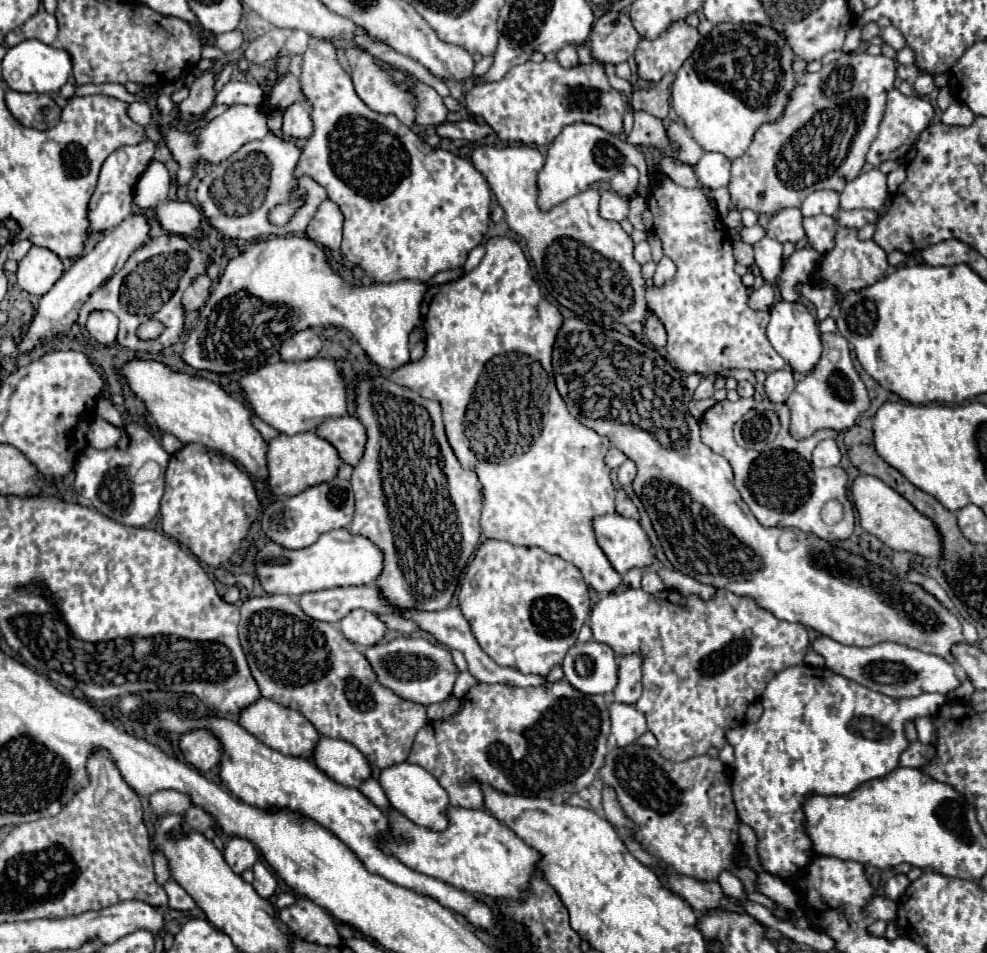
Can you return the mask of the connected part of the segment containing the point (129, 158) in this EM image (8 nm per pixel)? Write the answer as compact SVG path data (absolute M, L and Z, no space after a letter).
M145 139L137 145L125 145L125 147L117 149L105 159L101 173L99 173L97 189L95 189L91 203L89 203L89 221L91 221L89 231L91 233L103 231L103 229L113 229L125 217L129 217L133 213L131 211L133 209L133 185L139 179L139 175L145 171L145 167L151 163L153 151L155 151L155 143Z

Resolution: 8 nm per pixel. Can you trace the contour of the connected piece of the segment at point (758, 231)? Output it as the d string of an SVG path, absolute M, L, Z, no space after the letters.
M755 225L755 227L743 227L743 231L735 237L735 239L743 239L745 243L749 243L749 245L755 245L759 239L763 239L765 237L765 231L763 231L763 227L759 227L759 225Z

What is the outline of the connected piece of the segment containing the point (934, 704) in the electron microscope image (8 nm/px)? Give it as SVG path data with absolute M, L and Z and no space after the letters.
M799 665L799 667L789 667L789 669L783 669L781 673L775 675L773 681L769 681L767 689L763 691L761 695L761 703L763 703L763 715L757 723L747 723L743 725L743 731L731 731L725 735L727 737L727 743L735 749L735 761L731 765L731 773L733 773L733 779L731 779L731 789L733 789L733 799L735 799L735 807L737 807L737 815L743 823L747 823L749 827L753 827L753 831L757 833L757 855L759 855L759 863L763 865L763 869L775 877L781 877L781 879L789 879L789 877L795 877L799 875L811 861L811 841L809 837L805 835L805 829L803 829L803 811L801 811L801 805L805 801L807 795L811 793L819 793L819 795L847 795L851 793L855 787L863 785L865 781L871 781L871 779L877 779L877 777L885 777L887 773L891 773L893 769L897 769L899 765L899 755L907 749L909 741L905 739L905 733L903 733L903 723L905 721L913 721L917 717L923 717L923 715L935 715L939 705L943 705L943 701L947 701L941 693L923 693L919 697L911 697L911 699L893 699L893 697L887 697L883 693L877 693L877 691L871 691L871 689L865 689L863 685L857 685L855 681L849 681L847 677L841 677L839 673L833 673L831 669L827 667L809 667L809 665Z

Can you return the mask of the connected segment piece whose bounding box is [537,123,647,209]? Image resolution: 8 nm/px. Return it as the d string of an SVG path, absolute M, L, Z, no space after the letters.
M573 123L567 125L553 145L549 145L545 167L539 173L537 185L539 185L539 207L551 209L557 203L563 203L565 199L577 195L579 191L585 191L589 185L597 181L609 181L613 175L617 175L625 165L633 165L641 171L641 175L647 175L647 161L645 155L635 147L623 141L621 137L607 133L605 129L589 123Z

